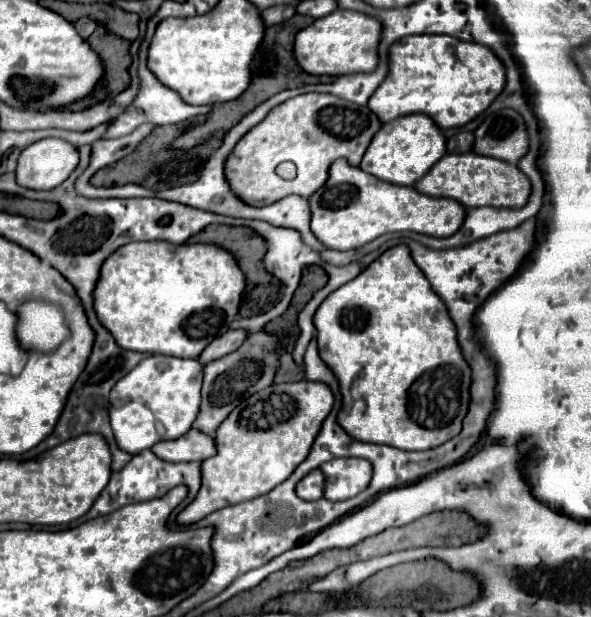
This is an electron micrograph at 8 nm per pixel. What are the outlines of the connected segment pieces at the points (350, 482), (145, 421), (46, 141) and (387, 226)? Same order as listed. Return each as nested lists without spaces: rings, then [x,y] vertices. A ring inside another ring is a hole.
[[[335,458],[321,464],[319,470],[325,476],[323,498],[331,502],[349,500],[371,482],[371,464],[363,458]]]
[[[149,356],[141,360],[109,394],[109,422],[117,446],[127,454],[139,454],[157,442],[183,436],[199,412],[201,380],[203,366],[197,360],[171,356]]]
[[[43,138],[29,144],[17,162],[17,184],[31,190],[53,190],[75,170],[77,148],[61,138]]]
[[[335,160],[327,182],[309,198],[311,232],[329,250],[357,250],[387,232],[419,232],[435,238],[453,236],[465,216],[465,208],[451,198],[431,198],[419,194],[413,186],[393,186],[349,166],[347,160]]]

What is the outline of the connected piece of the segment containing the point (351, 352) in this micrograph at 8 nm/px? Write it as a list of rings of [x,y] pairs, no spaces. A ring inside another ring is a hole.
[[[407,246],[385,250],[357,278],[331,292],[317,308],[313,326],[317,330],[319,356],[335,374],[343,396],[337,422],[353,440],[389,444],[399,450],[431,450],[461,432],[461,420],[469,406],[469,366],[461,356],[445,304],[411,260]]]

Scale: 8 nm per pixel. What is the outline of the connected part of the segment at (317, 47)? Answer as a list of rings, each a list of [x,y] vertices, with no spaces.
[[[335,10],[311,26],[303,28],[295,36],[295,58],[297,64],[315,76],[341,76],[341,74],[357,74],[371,72],[377,66],[375,44],[379,44],[381,24],[375,18],[351,12],[351,10]]]

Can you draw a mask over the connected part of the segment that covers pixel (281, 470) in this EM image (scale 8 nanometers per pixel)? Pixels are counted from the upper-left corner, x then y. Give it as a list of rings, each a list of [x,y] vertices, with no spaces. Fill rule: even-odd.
[[[307,380],[273,384],[243,400],[217,428],[213,436],[217,454],[201,462],[201,490],[195,500],[177,514],[177,524],[195,524],[215,510],[263,496],[287,480],[307,458],[331,408],[331,390],[327,390],[325,384]]]

